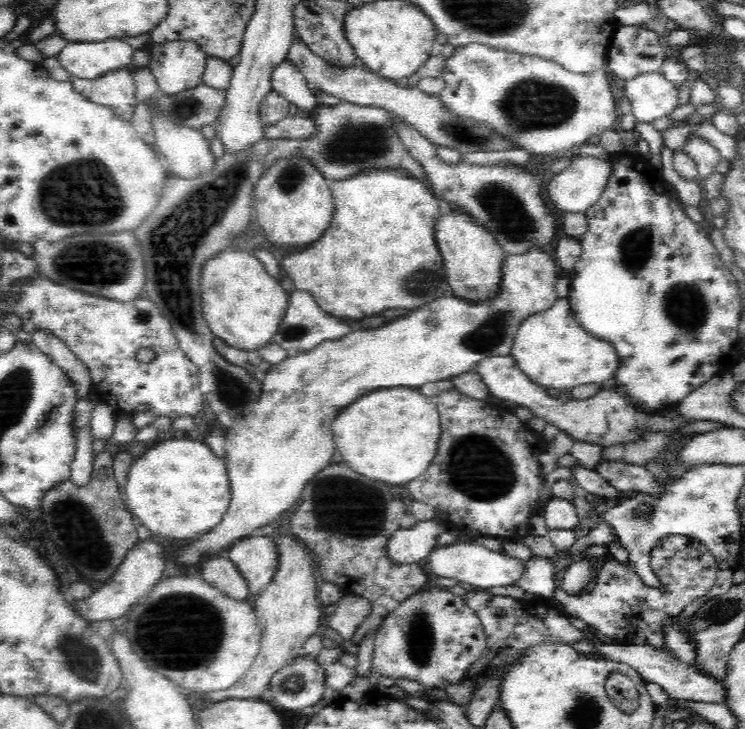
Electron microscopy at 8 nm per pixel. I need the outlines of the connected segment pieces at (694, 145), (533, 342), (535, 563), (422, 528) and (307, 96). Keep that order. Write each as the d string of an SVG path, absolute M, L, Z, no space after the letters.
M690 138L680 151L686 152L696 163L699 172L699 180L697 180L697 183L703 195L703 199L697 208L704 214L704 217L708 219L710 216L710 208L707 202L706 181L710 180L710 176L718 170L718 162L723 159L722 155L720 155L720 151L715 150L712 145L708 145L707 142L698 138Z
M567 297L558 298L548 310L528 317L518 329L509 356L532 382L545 389L572 389L580 384L601 383L613 378L620 366L614 346L594 338L576 319Z
M529 556L528 561L529 568L514 585L526 593L537 594L539 598L552 598L559 587L559 575L554 562L540 556Z
M436 520L418 521L416 525L410 528L398 529L392 537L389 538L388 558L394 563L418 563L424 558L428 558L437 546L436 537L442 532L449 530L442 522Z
M290 60L284 62L272 74L272 89L298 108L299 113L310 113L318 105L318 100L303 76Z

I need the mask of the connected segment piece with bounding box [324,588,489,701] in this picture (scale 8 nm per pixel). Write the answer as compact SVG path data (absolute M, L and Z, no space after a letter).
M430 588L418 594L408 595L408 600L403 599L399 603L400 608L392 611L383 620L378 628L378 634L374 638L373 663L368 676L358 676L355 668L350 668L340 663L326 665L326 690L329 691L330 698L352 699L360 701L362 697L373 695L375 685L379 685L381 676L407 678L407 681L426 684L426 686L436 686L442 688L446 682L459 682L459 685L466 681L466 670L470 664L474 664L484 650L489 650L487 638L480 618L474 610L470 609L468 603L461 596L454 598L450 592L444 588Z

